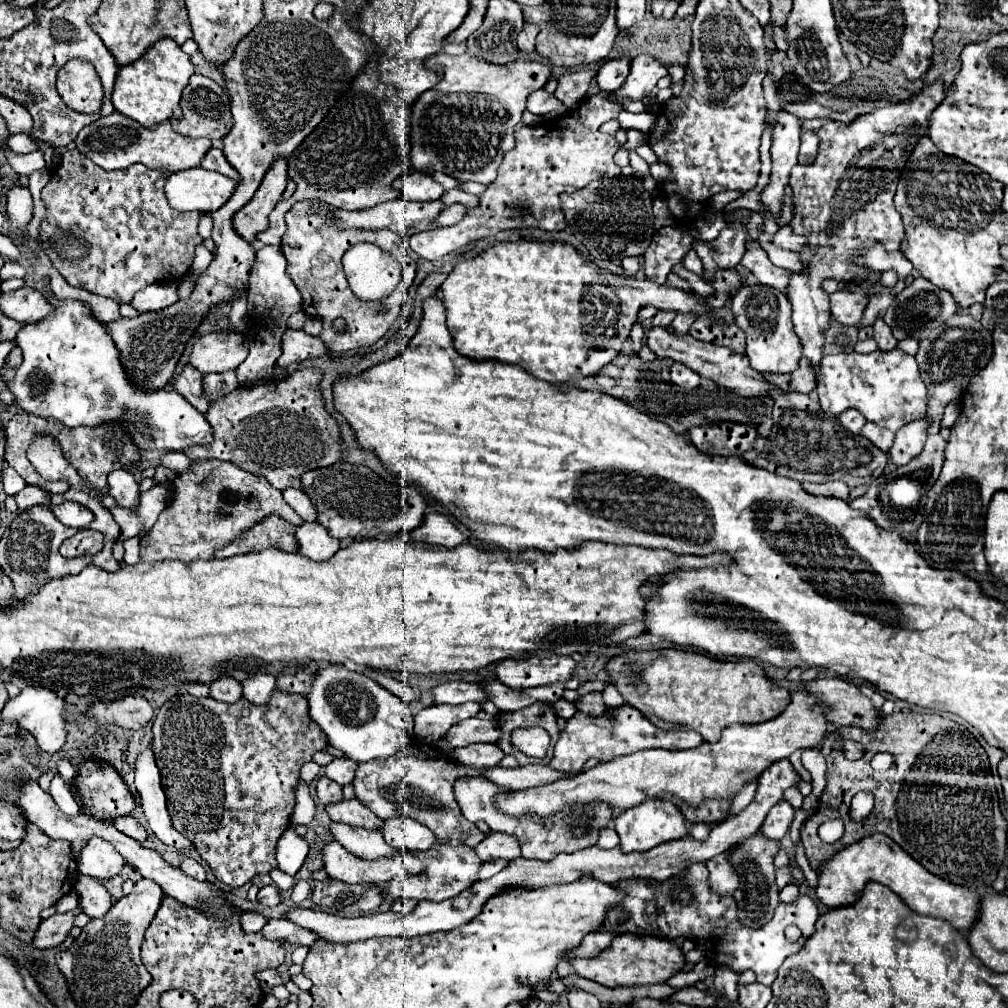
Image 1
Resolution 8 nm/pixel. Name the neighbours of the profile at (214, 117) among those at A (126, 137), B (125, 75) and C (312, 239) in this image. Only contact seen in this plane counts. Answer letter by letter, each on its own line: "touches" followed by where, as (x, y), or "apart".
A: touches (186, 135)
B: touches (180, 99)
C: apart

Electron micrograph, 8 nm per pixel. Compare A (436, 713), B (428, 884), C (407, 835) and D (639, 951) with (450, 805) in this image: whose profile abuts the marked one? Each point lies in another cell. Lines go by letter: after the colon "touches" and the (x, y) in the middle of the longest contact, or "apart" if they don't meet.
A: touches (422, 740)
B: touches (455, 845)
C: touches (415, 820)
D: apart

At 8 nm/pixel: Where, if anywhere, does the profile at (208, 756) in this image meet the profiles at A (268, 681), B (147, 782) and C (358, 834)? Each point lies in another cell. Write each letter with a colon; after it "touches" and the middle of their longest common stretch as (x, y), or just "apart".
A: touches (257, 704)
B: touches (165, 795)
C: apart

